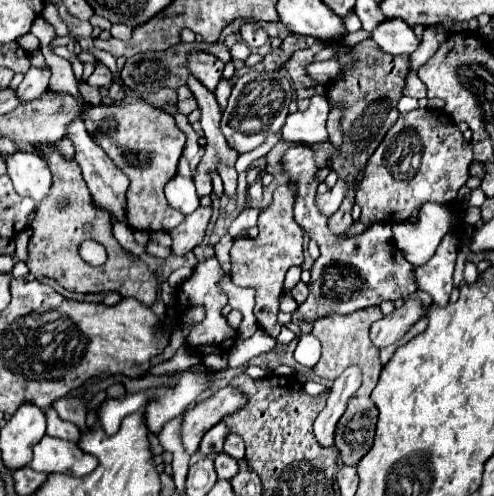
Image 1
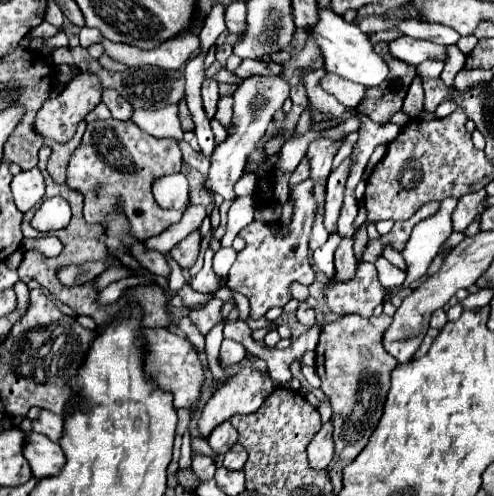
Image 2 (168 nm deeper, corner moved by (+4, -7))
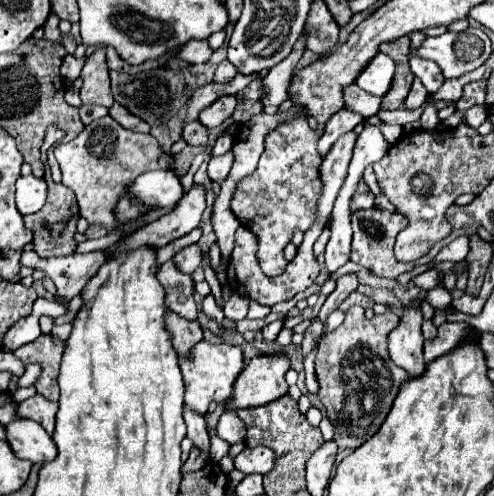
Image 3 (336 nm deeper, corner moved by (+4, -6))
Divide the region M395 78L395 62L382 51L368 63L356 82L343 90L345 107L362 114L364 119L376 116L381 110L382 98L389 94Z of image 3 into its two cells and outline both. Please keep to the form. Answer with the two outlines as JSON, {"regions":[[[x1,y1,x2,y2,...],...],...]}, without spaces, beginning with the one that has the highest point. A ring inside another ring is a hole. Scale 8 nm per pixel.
{"regions":[[[382,51,368,63,356,80,356,85,371,97,383,98,389,94,395,78,395,62,388,53]],[[356,83,347,86,347,89,343,90,343,96,345,107,362,114,364,119,376,116,381,110,382,99,371,97,371,95,368,95,362,88,357,86]]]}

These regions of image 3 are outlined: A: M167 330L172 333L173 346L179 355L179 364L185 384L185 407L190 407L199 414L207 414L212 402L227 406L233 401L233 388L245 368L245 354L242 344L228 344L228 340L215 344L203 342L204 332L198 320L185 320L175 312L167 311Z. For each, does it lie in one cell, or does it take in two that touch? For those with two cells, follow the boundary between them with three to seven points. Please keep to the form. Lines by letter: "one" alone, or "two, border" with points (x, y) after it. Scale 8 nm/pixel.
A: two, border (201, 341), (187, 356), (179, 355)

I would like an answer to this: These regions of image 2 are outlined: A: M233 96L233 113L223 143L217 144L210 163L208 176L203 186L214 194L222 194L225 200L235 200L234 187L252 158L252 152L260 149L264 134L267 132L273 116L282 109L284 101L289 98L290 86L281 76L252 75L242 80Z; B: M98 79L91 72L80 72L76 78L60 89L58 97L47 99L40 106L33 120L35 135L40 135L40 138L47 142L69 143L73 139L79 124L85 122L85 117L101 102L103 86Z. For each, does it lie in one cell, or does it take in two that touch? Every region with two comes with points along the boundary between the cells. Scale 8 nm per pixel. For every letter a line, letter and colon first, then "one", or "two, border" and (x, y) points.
A: one
B: one

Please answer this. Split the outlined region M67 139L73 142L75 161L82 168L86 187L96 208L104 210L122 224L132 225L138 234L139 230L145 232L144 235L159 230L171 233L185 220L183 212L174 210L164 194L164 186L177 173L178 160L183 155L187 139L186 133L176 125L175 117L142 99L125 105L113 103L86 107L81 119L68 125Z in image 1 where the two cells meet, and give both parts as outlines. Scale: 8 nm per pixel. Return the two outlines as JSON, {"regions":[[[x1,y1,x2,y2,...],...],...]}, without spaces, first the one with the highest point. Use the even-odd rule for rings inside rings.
{"regions":[[[139,99,134,103,86,107,81,116,86,132,92,141,104,150,112,162,129,178,127,192,127,219,135,232,161,231,171,233,173,228,185,220,185,215,174,210,164,194,164,186,177,173,178,160,182,157,186,133,176,125,175,117,163,112,159,107]],[[73,120,68,125,67,139,73,142,75,149,75,161,80,164,82,175,86,181,86,187,92,196,93,205,96,208,104,210,110,217,122,224,129,225,127,219,127,192,129,190,130,180,126,174,116,166,115,162,110,160,109,156,105,155,104,150,99,148,93,141,88,132,83,120]]]}

